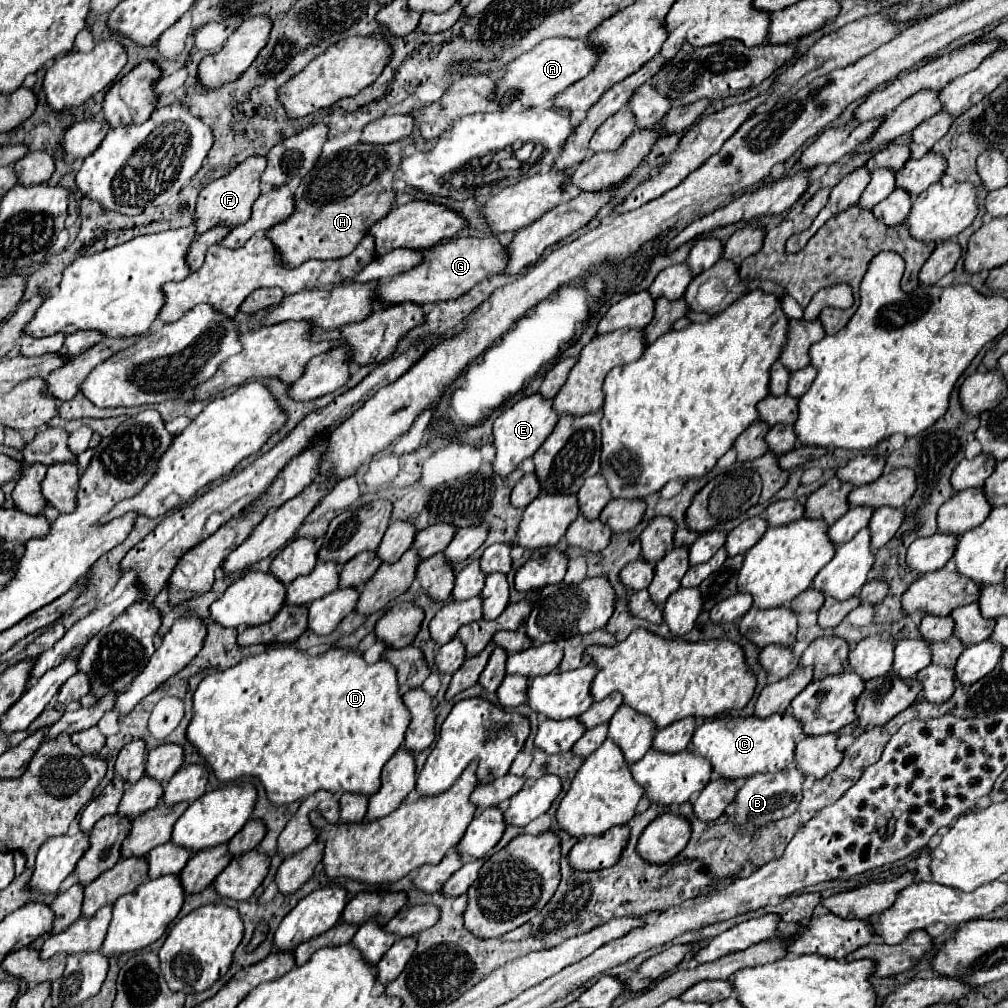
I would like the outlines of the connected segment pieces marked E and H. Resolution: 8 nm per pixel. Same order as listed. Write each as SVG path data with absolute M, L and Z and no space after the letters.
M539 394L525 396L511 408L505 408L493 424L493 448L495 448L493 472L501 478L507 478L525 458L531 458L537 452L537 448L553 432L557 420L559 416L551 408L551 400L543 400Z
M405 138L393 144L363 144L357 142L349 150L341 150L329 156L321 156L317 166L301 180L301 184L295 190L295 202L297 210L293 212L291 218L285 222L273 226L267 232L267 238L277 246L277 252L281 260L289 266L303 264L305 260L317 258L317 260L335 260L347 256L367 234L367 230L385 218L393 208L395 208L395 188L393 188L393 178L401 166L401 150L405 146L415 144L413 138Z

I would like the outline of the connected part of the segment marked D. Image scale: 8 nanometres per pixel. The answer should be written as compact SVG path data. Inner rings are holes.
M287 646L287 648L263 652L259 656L249 656L225 672L215 672L215 674L209 674L207 678L203 678L199 682L195 694L193 694L193 718L187 726L187 740L193 744L193 748L199 752L199 756L207 762L207 766L213 770L213 774L219 782L235 782L235 780L241 780L245 776L257 778L267 792L269 804L279 808L279 806L287 806L291 802L303 800L311 794L315 794L317 790L339 790L341 786L343 786L343 792L349 792L349 794L365 794L365 796L375 794L381 786L379 776L381 776L385 762L403 744L407 724L409 724L409 712L405 710L403 700L399 696L397 672L389 662L379 660L375 664L367 664L361 658L361 654L357 654L357 652L343 654L343 650L339 650L339 648L331 648L325 654L313 658L307 652L301 652L297 648Z

